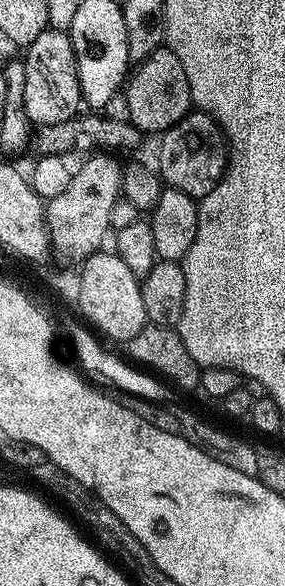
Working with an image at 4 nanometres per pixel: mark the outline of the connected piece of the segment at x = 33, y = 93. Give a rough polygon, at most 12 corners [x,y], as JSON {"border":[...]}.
{"border":[[69,31],[25,45],[31,125],[75,119],[83,103]]}

